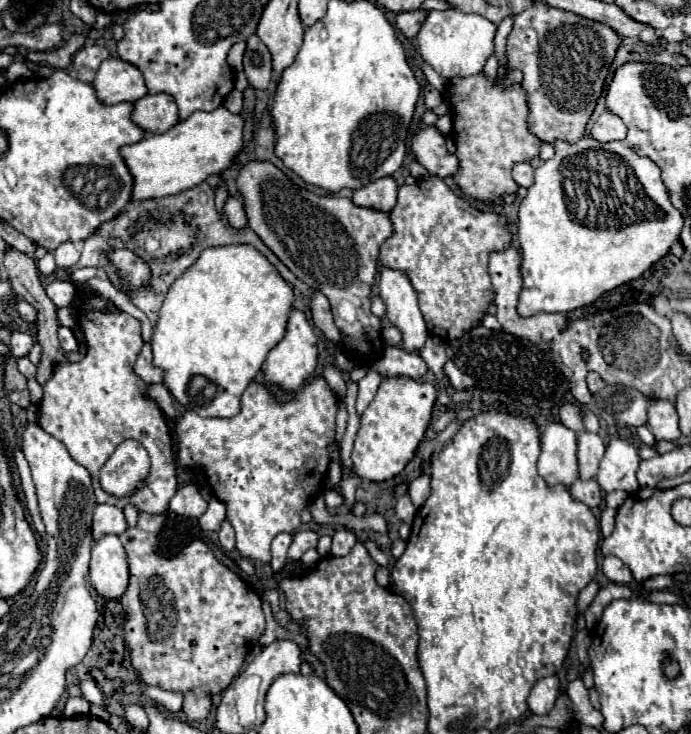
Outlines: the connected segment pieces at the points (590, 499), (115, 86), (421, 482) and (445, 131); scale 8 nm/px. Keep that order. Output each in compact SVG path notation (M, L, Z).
M576 480L572 486L570 486L570 492L576 500L584 502L586 506L590 508L596 508L602 504L602 492L600 492L600 486L596 484L596 480Z
M120 58L104 60L92 86L96 88L96 94L104 104L136 102L148 94L142 72L134 64L128 64Z
M422 474L422 476L414 478L410 482L410 486L408 486L408 494L412 498L412 504L416 508L420 508L428 500L428 496L430 496L430 476Z
M449 112L443 116L440 116L435 123L435 126L442 135L449 137L453 130L453 114Z

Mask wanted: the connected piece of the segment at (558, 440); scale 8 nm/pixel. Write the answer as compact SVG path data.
M550 422L542 434L538 472L548 484L570 486L578 478L578 434L560 422Z

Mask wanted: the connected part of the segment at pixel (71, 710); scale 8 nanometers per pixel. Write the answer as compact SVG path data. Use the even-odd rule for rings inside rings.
M68 698L62 716L64 718L74 718L74 716L86 716L90 712L90 704L84 698Z

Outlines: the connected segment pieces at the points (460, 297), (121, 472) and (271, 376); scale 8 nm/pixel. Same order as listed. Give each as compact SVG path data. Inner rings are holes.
M430 176L426 180L418 180L412 186L402 186L398 192L398 202L390 212L394 222L394 234L380 246L380 264L384 268L400 270L408 274L420 302L422 316L426 320L430 336L438 336L440 340L458 340L482 318L488 314L488 306L494 302L494 292L490 288L488 276L488 256L490 252L500 252L510 246L512 236L508 230L506 216L498 212L482 212L474 208L470 202L452 192L440 176Z
M124 440L114 450L114 454L108 458L108 462L102 466L102 470L100 470L100 484L102 484L102 488L108 494L128 496L134 488L144 484L144 480L148 476L148 468L150 468L150 458L148 458L144 446L140 442L136 442L136 440Z
M292 310L288 328L286 328L286 336L274 350L270 350L270 354L266 358L264 380L272 386L284 388L286 392L294 392L314 376L316 366L318 366L318 336L314 332L314 326L302 310Z

